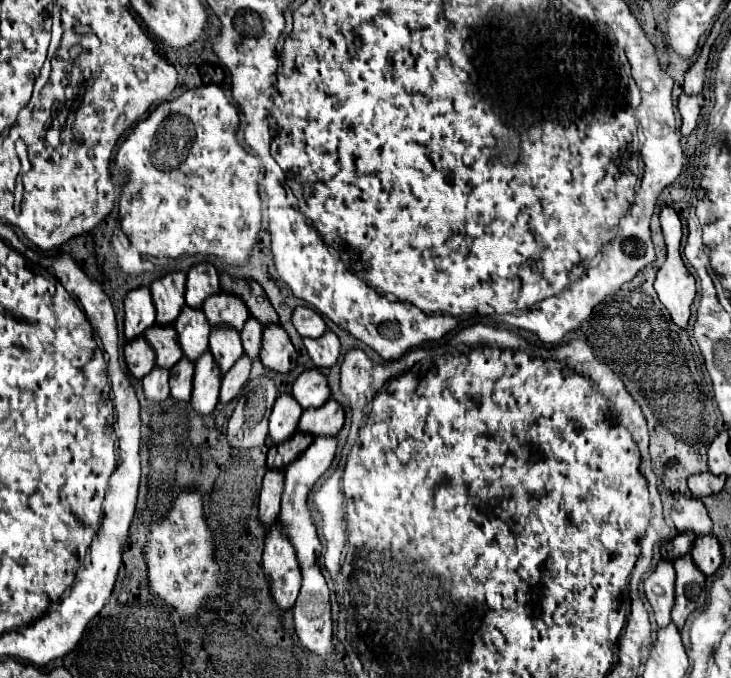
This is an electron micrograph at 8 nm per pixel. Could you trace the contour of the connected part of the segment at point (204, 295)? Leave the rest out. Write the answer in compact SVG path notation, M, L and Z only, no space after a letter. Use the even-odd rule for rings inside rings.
M204 263L192 265L188 271L188 281L186 281L186 305L200 309L202 303L216 293L220 293L216 269Z

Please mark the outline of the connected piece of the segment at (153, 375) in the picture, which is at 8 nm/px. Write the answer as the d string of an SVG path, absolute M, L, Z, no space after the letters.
M154 367L154 369L142 379L146 399L150 399L150 401L154 401L154 403L162 403L164 399L168 399L168 395L170 395L168 377L170 377L170 369L164 371L164 367Z

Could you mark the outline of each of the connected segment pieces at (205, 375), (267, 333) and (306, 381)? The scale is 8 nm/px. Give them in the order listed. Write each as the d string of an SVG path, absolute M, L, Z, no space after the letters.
M206 351L194 367L194 389L192 389L192 407L200 415L208 415L214 411L218 403L218 391L220 391L220 367L216 367L216 361L212 359L212 353Z
M264 327L262 331L262 347L260 347L260 361L268 371L276 371L286 375L296 363L296 351L290 343L288 333L276 327Z
M308 369L294 381L292 395L302 409L320 407L330 399L330 385L318 369Z

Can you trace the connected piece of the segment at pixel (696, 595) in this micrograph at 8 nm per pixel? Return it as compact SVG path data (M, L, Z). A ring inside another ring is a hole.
M692 557L674 559L676 569L676 603L672 609L672 621L678 629L684 627L686 617L704 605L706 601L706 577L704 573L692 563Z

